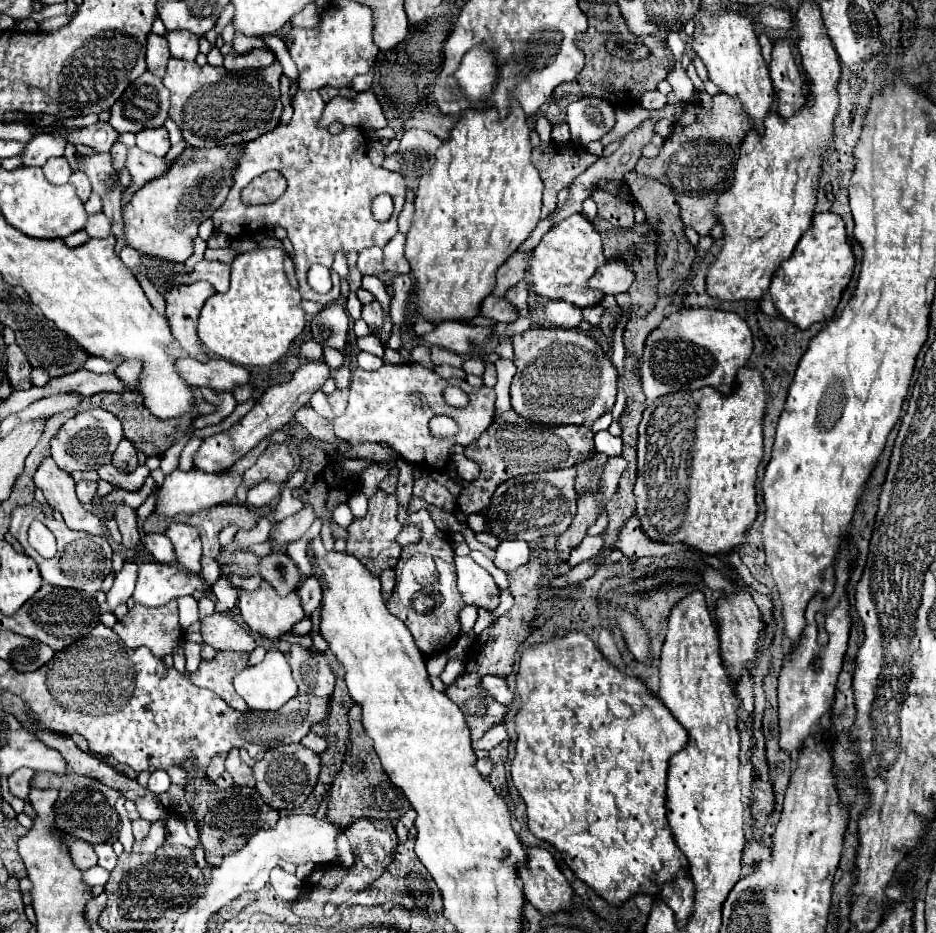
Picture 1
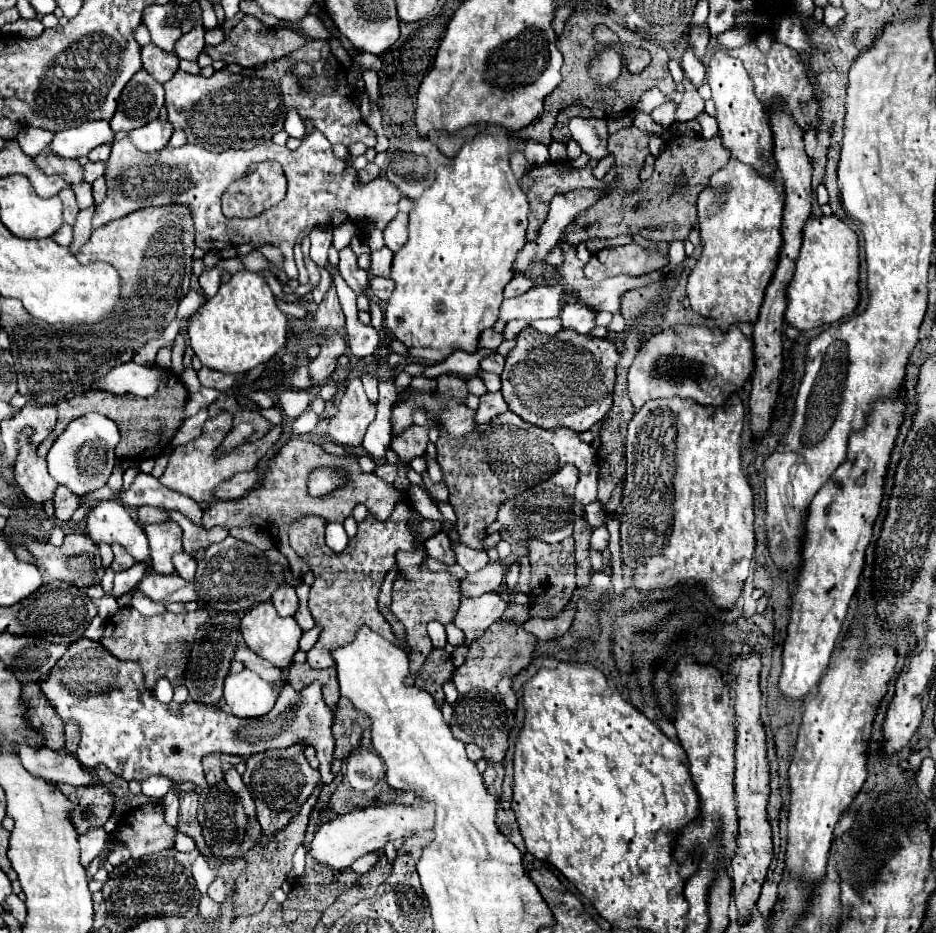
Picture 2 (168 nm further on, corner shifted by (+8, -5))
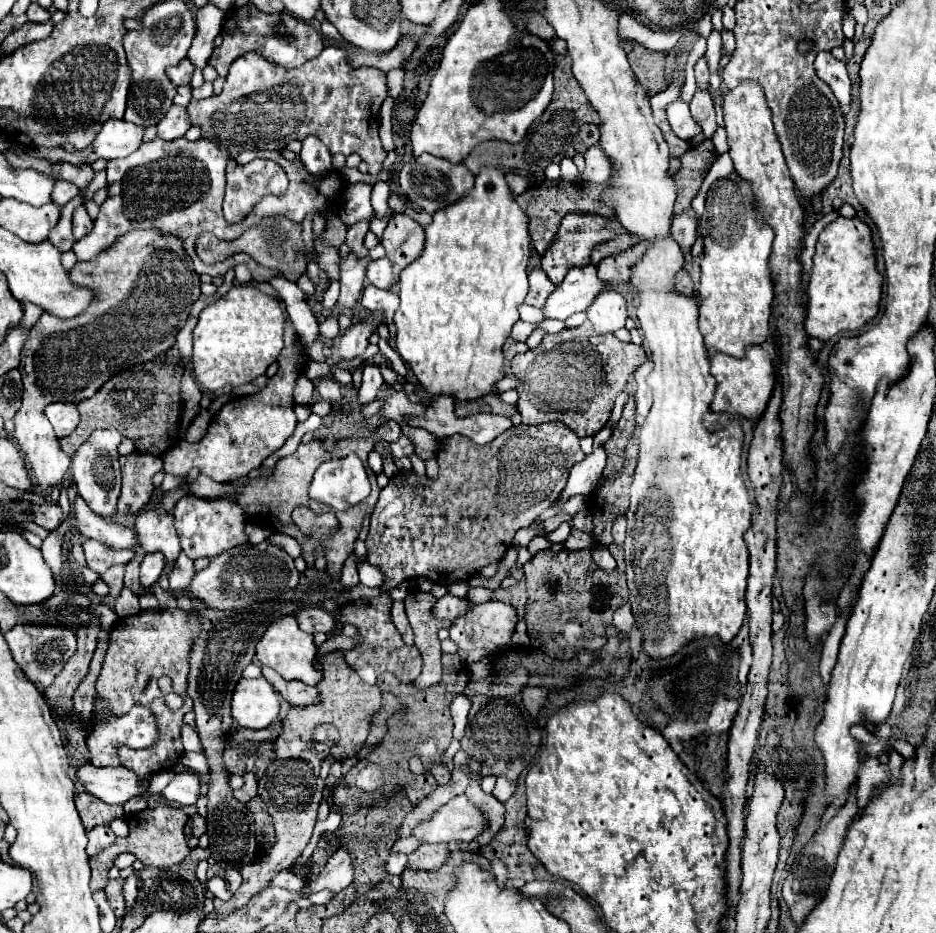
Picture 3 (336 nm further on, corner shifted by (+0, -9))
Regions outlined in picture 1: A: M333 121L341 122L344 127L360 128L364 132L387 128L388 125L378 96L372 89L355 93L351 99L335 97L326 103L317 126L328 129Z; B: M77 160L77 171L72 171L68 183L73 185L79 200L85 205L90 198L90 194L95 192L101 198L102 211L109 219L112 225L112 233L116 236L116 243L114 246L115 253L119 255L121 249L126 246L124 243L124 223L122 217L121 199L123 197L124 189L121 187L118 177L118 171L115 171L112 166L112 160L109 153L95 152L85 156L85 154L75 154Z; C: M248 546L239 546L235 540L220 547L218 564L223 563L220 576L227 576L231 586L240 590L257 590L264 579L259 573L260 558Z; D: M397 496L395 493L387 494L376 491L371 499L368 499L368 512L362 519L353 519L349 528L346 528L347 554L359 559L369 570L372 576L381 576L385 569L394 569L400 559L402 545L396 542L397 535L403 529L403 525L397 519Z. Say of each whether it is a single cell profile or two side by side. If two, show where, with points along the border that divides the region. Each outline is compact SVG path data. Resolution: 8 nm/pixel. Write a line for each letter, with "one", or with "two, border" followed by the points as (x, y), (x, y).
A: one
B: two, border (77, 171), (81, 170), (87, 176), (92, 191)
C: one
D: one

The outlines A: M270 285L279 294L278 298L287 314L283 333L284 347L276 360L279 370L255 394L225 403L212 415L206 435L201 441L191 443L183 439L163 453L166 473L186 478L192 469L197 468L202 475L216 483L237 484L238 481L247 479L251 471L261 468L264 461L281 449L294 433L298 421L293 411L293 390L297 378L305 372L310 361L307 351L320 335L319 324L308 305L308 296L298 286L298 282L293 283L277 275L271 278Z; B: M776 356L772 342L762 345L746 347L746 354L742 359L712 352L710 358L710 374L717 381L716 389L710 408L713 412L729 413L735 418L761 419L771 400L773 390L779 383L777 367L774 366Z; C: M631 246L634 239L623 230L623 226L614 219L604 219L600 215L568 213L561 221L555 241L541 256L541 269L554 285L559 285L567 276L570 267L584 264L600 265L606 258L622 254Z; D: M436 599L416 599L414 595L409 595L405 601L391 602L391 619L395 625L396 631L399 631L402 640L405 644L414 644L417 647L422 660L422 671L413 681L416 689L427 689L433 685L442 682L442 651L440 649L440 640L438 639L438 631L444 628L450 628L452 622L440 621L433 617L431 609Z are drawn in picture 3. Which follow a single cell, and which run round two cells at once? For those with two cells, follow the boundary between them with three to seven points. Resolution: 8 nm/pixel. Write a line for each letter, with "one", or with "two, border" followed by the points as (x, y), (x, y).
A: two, border (287, 317), (294, 327), (296, 335), (307, 347)
B: one
C: two, border (625, 234), (616, 233), (595, 245), (588, 256), (590, 263)
D: two, border (405, 601), (403, 607), (412, 631), (414, 643)

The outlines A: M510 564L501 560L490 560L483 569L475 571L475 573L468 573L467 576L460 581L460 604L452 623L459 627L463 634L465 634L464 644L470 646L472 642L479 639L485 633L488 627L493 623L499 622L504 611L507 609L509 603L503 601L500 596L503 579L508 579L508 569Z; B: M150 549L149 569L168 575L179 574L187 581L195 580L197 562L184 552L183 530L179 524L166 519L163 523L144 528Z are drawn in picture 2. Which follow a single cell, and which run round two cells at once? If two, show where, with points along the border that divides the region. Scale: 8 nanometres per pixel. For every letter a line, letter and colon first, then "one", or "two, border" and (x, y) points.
A: two, border (499, 592), (487, 591), (476, 596), (462, 596)
B: two, border (184, 552), (176, 553), (173, 556), (176, 573)

